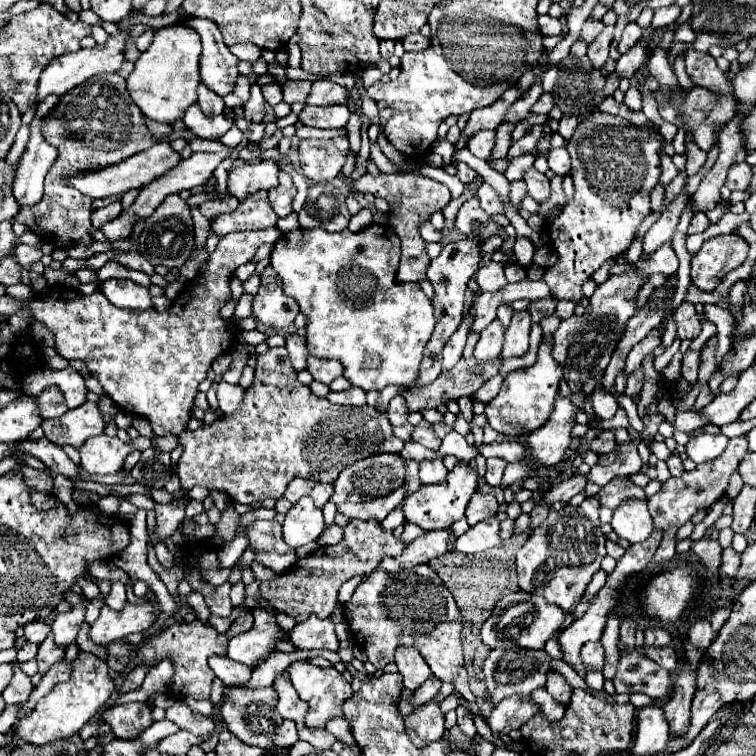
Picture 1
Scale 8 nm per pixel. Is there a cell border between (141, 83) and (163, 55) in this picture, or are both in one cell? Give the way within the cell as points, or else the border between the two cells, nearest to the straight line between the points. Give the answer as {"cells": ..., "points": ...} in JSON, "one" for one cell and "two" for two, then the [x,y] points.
{"cells":"one","points":[[156,71]]}

